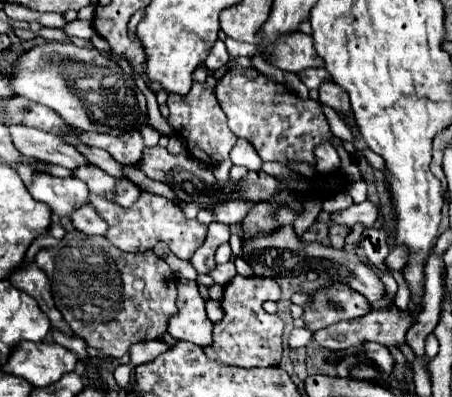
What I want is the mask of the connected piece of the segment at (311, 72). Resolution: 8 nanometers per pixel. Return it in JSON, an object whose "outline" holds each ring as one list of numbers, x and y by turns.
{"outline":[[323,67,319,69,303,69,301,73,297,73,299,79,309,87,309,89,319,89,319,83,325,81,327,77,327,71]]}

